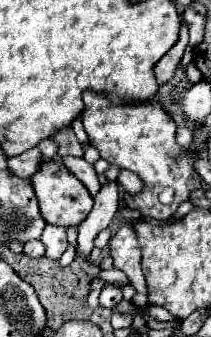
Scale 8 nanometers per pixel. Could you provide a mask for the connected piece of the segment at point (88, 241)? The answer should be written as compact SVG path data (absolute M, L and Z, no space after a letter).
M108 181L98 195L94 197L94 209L90 215L80 223L78 227L78 247L76 247L76 257L88 259L90 251L94 249L94 239L96 235L106 229L118 209L118 185L114 181Z

